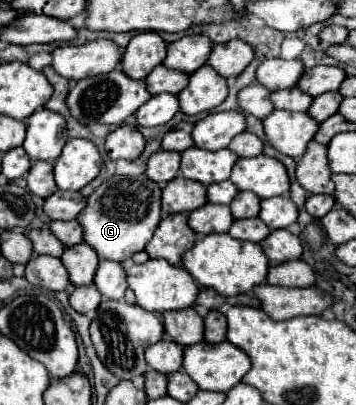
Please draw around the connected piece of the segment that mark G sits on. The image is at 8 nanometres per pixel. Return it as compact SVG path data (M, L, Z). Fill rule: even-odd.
M112 176L88 198L86 208L78 214L78 222L84 228L84 242L90 244L100 258L124 262L132 254L142 252L152 238L156 224L162 220L160 204L160 184L152 182L148 176L124 178Z

